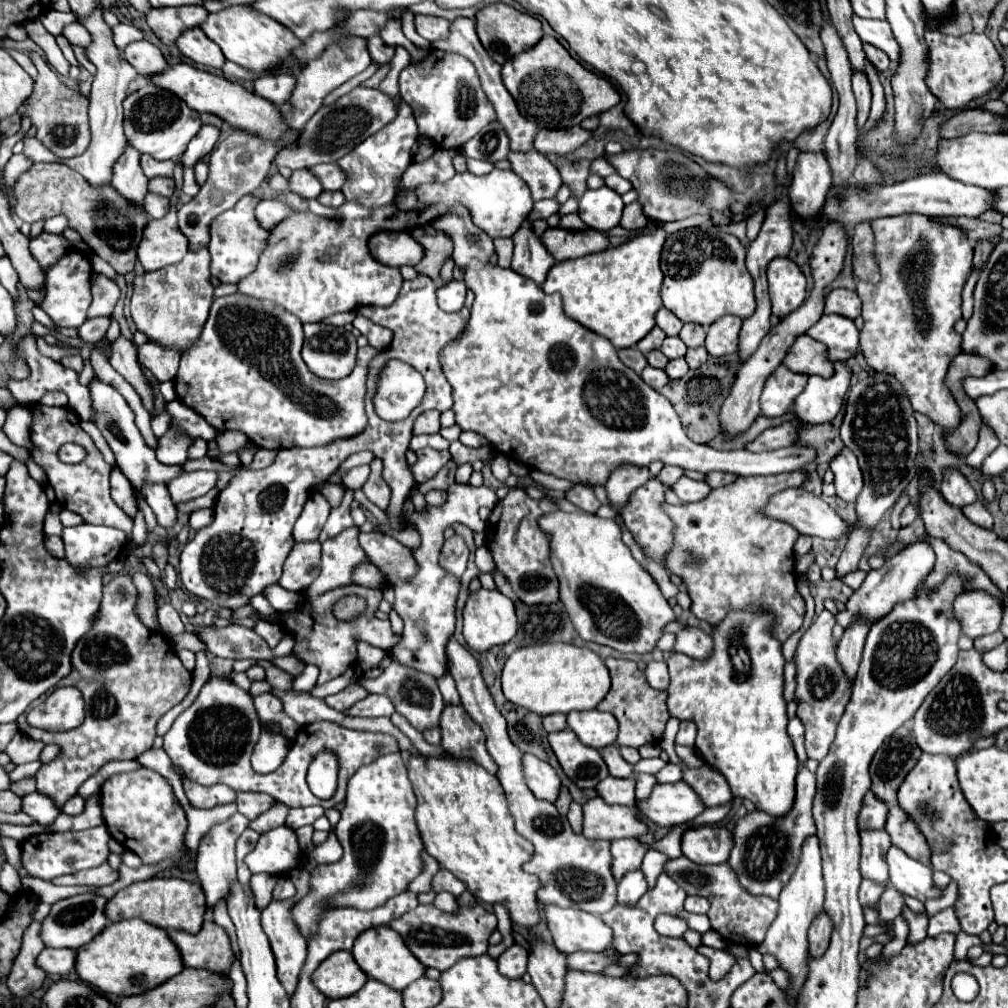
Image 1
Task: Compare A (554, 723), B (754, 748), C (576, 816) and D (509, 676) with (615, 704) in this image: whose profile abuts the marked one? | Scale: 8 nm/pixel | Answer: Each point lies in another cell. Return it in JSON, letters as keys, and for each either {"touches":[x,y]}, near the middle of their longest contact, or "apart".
{"A":"apart","B":{"touches":[666,704]},"C":"apart","D":{"touches":[609,679]}}

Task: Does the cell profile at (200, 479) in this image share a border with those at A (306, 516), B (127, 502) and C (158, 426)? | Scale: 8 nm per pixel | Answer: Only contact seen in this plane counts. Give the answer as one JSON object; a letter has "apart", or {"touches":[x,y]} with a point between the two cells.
{"A":"apart","B":"apart","C":"apart"}

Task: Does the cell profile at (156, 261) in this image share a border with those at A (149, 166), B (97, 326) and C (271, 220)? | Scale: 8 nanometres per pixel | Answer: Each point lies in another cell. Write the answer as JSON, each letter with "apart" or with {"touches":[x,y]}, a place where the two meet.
{"A":{"touches":[174,170]},"B":"apart","C":"apart"}

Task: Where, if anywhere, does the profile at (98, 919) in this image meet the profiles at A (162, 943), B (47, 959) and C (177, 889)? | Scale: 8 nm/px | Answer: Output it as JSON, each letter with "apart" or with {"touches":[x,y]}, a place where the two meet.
{"A":{"touches":[93,938]},"B":{"touches":[61,947]},"C":{"touches":[105,912]}}

